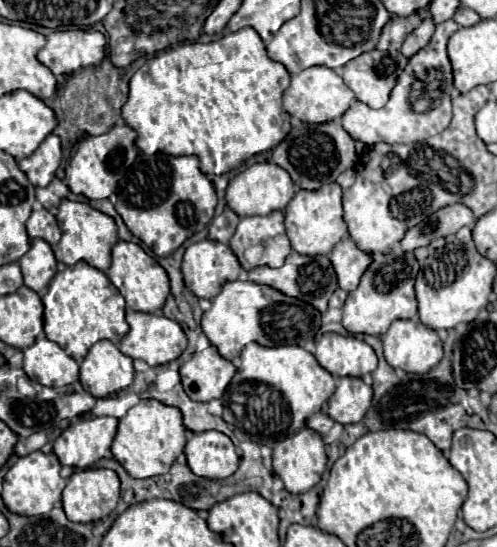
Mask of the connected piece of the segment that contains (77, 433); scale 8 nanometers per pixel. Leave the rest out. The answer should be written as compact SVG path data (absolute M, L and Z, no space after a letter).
M112 416L76 418L54 440L54 454L58 456L60 464L84 470L108 456L116 428L118 418Z

